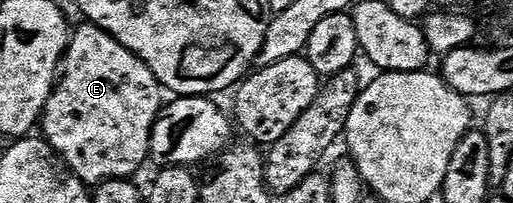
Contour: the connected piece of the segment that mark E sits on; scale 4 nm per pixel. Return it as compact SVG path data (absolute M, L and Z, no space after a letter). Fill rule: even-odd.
M82 23L71 37L69 34L60 76L42 111L40 133L62 158L66 168L88 187L97 187L108 180L127 180L133 178L133 173L151 156L153 125L164 108L162 96L164 90L156 75L152 75L150 68L135 53L128 51L128 47L124 47L100 26Z

